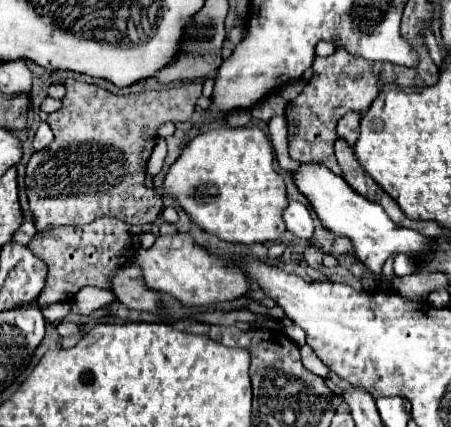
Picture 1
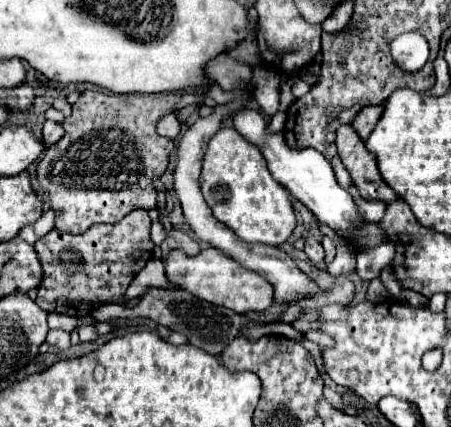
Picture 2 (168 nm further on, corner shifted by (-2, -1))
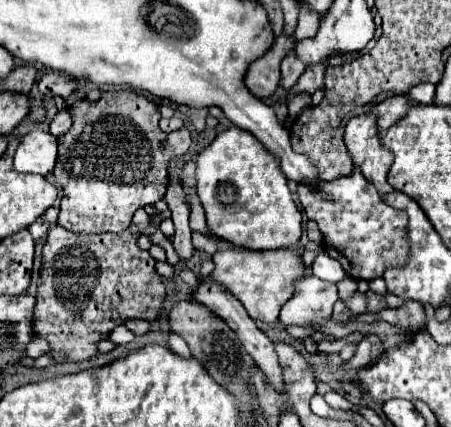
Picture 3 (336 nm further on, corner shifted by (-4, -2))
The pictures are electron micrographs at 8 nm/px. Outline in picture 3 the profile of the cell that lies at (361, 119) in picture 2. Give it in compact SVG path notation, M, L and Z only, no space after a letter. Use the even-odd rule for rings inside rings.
M399 95L399 97L391 97L391 99L385 99L381 103L377 103L373 107L373 113L377 115L377 131L383 133L387 131L391 125L395 125L405 113L407 113L407 107L409 107L411 99Z

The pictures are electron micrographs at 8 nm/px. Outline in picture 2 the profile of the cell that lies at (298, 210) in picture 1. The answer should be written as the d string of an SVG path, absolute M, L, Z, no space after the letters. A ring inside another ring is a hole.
M309 236L309 238L305 238L305 240L307 240L307 244L305 244L305 254L307 254L307 258L309 258L313 264L323 266L323 262L325 262L325 250L323 250L323 246L319 244L319 240L315 240L313 236Z

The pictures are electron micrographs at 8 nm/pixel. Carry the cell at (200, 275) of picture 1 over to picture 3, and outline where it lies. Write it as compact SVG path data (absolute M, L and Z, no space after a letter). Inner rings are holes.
M291 249L277 251L217 251L213 253L215 269L209 279L221 283L247 309L251 319L273 323L279 317L283 303L293 295L293 281L305 275L301 257Z

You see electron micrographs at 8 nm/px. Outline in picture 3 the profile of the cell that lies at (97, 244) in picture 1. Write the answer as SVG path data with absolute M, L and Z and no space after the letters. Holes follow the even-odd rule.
M59 225L51 227L47 241L43 245L43 267L37 289L35 307L35 333L51 343L51 353L57 363L63 361L83 361L97 355L95 343L107 339L107 333L121 325L125 319L157 319L161 303L165 299L165 285L155 273L155 259L149 251L137 245L139 235L131 229L121 233L73 233Z

